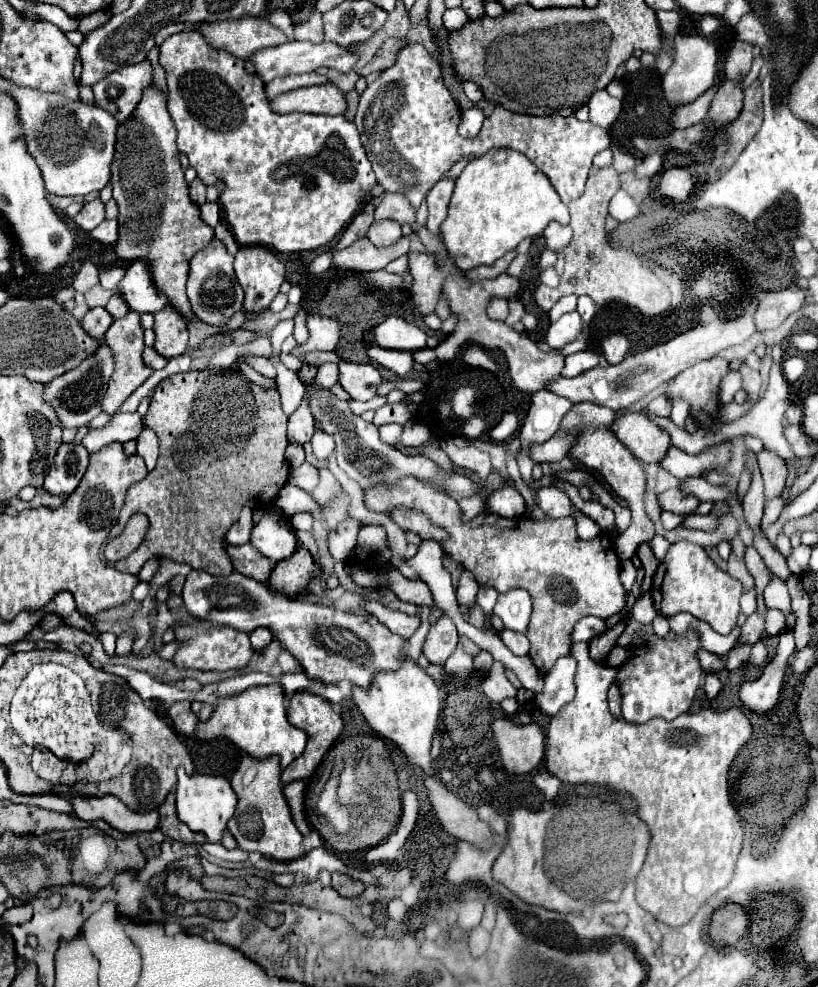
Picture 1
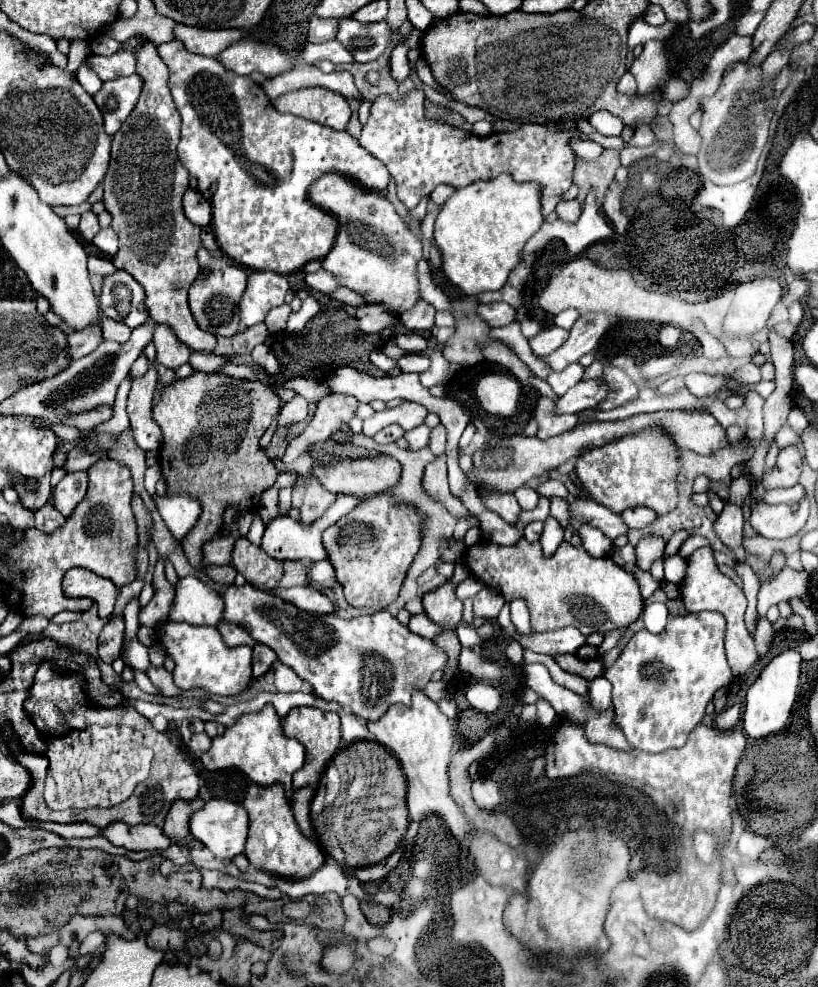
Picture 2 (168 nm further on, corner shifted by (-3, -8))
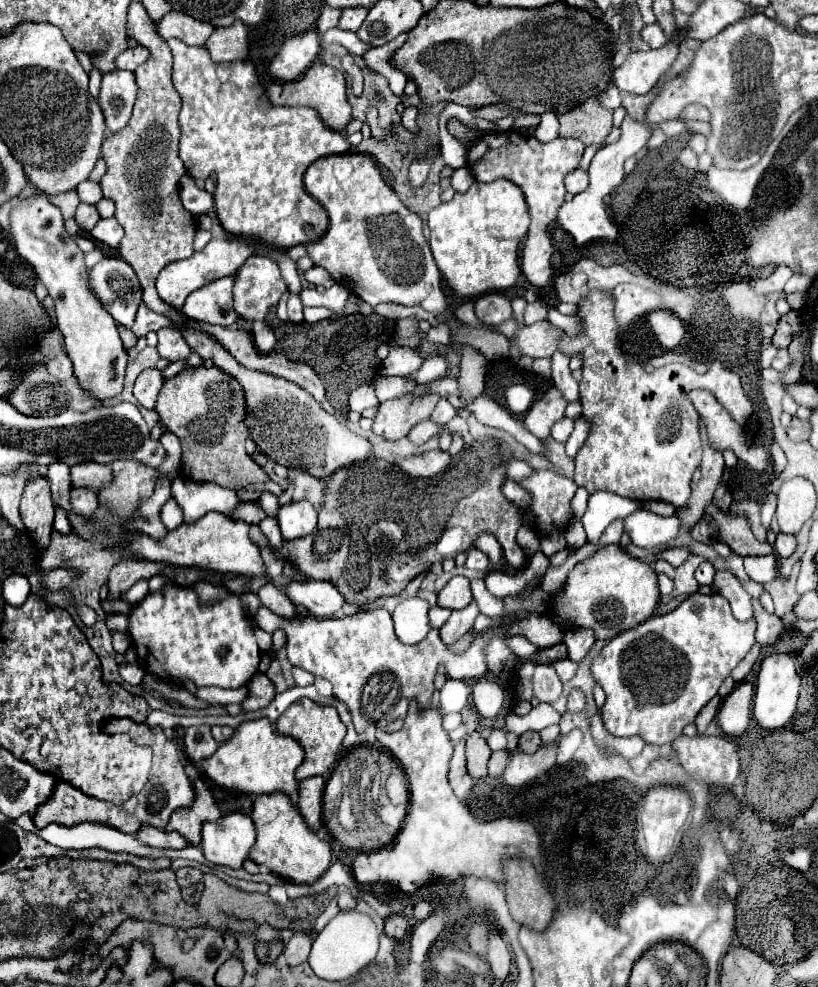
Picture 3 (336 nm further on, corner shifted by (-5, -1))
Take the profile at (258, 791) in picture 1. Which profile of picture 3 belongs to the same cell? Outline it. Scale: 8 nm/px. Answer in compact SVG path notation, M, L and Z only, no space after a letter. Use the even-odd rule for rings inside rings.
M281 792L255 796L251 818L257 828L257 840L249 852L249 858L255 864L265 864L269 870L273 870L273 874L301 884L315 882L331 866L333 854L329 842L321 840L313 830L307 828L303 816L291 804L289 796Z

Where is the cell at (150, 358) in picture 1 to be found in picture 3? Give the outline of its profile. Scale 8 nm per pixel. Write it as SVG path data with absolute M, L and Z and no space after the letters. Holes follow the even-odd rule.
M149 368L149 370L143 370L137 380L135 380L135 388L133 388L133 394L137 398L137 402L145 408L153 408L155 406L155 400L159 396L159 390L163 386L163 376L157 368Z

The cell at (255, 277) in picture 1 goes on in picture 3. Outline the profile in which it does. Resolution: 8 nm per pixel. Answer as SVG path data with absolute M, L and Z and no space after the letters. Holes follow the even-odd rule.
M251 256L237 272L233 304L245 320L265 320L267 310L287 290L279 266L267 256Z

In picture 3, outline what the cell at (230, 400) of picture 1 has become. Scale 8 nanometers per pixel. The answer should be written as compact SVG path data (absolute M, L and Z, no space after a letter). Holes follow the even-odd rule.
M185 368L177 376L167 378L159 392L155 412L181 440L181 476L195 482L215 482L233 490L269 482L269 474L245 450L249 428L245 424L247 402L243 386L221 368Z

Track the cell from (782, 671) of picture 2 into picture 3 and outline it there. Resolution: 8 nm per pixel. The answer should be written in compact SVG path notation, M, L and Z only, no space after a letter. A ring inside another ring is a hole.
M771 654L763 658L761 670L757 674L755 684L755 700L753 700L753 720L759 728L783 728L795 712L795 704L801 690L801 678L795 670L797 654Z

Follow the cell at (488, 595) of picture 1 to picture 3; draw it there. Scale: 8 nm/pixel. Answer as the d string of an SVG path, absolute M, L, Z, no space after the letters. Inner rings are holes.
M259 606L253 616L257 626L265 632L273 634L275 630L283 630L287 634L287 656L289 662L301 670L307 670L313 676L321 676L331 682L333 694L337 700L345 702L357 732L363 732L367 724L375 724L377 728L397 730L401 728L401 716L405 716L409 700L417 698L417 702L427 708L431 702L431 694L435 690L433 678L437 674L439 664L445 664L449 678L481 678L487 672L485 662L485 646L491 638L507 638L507 632L513 624L519 624L525 616L505 618L501 624L493 626L487 634L481 634L473 640L473 644L465 652L453 652L443 644L439 630L429 630L429 634L413 646L399 642L393 632L391 614L383 608L377 610L359 610L345 618L315 618L311 614L295 614L291 618L279 616L265 606ZM367 686L367 714L363 706L363 690Z

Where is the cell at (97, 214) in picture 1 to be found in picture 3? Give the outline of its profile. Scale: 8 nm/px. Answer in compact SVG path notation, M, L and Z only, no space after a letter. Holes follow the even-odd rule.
M81 202L79 208L77 208L77 212L75 212L75 220L77 220L77 224L79 224L83 230L89 232L89 230L101 220L101 216L99 216L99 212L97 212L95 206Z

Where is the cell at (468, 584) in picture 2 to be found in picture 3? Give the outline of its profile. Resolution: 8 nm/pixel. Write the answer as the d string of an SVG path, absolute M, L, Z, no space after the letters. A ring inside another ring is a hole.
M479 578L471 580L471 590L474 600L477 602L479 611L489 616L494 621L501 620L504 614L504 603L502 599L495 598L487 592L485 582Z

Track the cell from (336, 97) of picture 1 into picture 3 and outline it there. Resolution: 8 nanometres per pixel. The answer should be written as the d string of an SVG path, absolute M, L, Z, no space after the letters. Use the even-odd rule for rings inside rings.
M311 64L307 68L307 72L301 74L301 78L293 80L293 82L273 82L267 88L267 96L269 102L273 106L309 106L315 108L321 116L321 120L333 128L333 130L345 130L345 126L351 120L351 104L347 100L347 92L345 92L345 78L343 72L325 66L325 64Z

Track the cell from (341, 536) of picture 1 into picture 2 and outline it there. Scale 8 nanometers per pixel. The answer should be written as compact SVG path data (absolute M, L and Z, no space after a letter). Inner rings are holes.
M338 494L335 499L335 503L317 519L313 521L311 525L305 525L301 521L295 521L291 519L289 515L281 515L277 519L273 519L267 529L265 529L265 535L263 535L263 543L261 543L261 549L267 551L267 555L279 559L279 561L285 561L285 559L295 559L295 561L319 561L319 559L327 559L327 553L323 549L323 543L321 543L321 533L337 523L339 517L347 515L353 507L357 505L357 499L353 495Z

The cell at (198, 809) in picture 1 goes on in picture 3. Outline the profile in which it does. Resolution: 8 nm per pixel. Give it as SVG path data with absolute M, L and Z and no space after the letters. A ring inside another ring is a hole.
M231 812L201 828L203 854L213 864L241 868L255 840L255 824L243 812Z

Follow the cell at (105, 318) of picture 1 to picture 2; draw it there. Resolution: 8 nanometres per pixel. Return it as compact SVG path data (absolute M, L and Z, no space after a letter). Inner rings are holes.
M91 327L87 331L77 331L67 337L69 357L79 359L89 355L101 343L101 327Z

